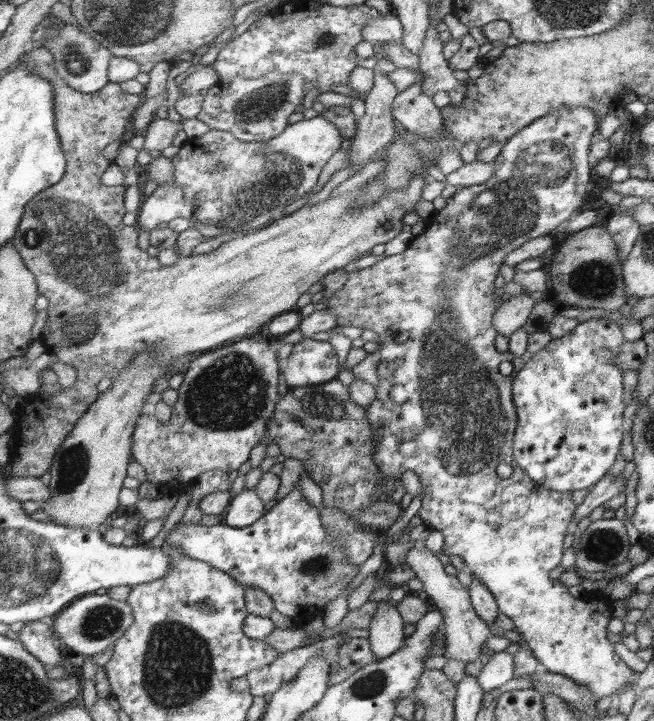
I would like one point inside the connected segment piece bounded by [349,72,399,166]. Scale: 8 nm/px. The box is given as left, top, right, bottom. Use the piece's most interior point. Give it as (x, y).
(376, 128)

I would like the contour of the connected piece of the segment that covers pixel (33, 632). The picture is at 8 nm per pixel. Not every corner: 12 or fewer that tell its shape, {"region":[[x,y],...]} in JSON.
{"region":[[50,621],[26,623],[23,642],[44,666],[63,661]]}

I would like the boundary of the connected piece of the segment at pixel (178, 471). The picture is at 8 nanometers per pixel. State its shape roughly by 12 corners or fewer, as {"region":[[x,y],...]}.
{"region":[[245,338],[191,361],[168,424],[145,405],[132,458],[190,484],[249,460],[281,399]]}

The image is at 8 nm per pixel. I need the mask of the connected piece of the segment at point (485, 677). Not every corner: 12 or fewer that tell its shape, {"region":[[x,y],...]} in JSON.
{"region":[[496,652],[476,677],[483,692],[515,678],[514,657]]}

